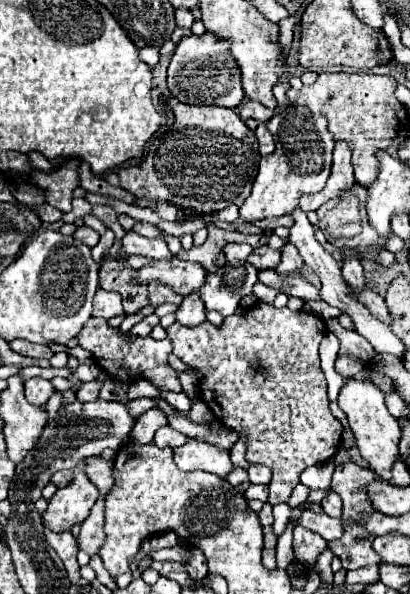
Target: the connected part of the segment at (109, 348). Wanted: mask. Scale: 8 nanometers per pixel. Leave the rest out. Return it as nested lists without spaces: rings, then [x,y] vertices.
[[[90,318],[82,326],[82,332],[78,332],[76,338],[84,350],[92,352],[92,356],[96,358],[96,364],[100,368],[104,368],[112,380],[134,382],[134,380],[144,378],[150,384],[154,384],[158,390],[182,392],[176,370],[170,368],[170,364],[168,364],[168,354],[172,352],[172,344],[168,338],[164,338],[164,340],[154,340],[150,336],[134,338],[134,336],[122,334],[118,328],[108,326],[108,322],[104,318]]]

